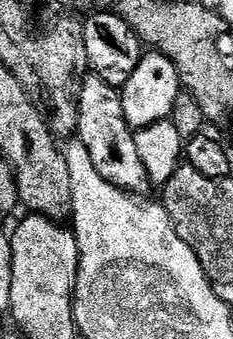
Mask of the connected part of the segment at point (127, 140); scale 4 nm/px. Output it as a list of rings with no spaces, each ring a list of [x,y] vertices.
[[[96,75],[86,76],[81,83],[81,94],[77,97],[76,136],[87,147],[91,163],[107,183],[126,190],[134,195],[145,195],[151,189],[147,170],[139,159],[136,139],[123,115],[121,94]]]

